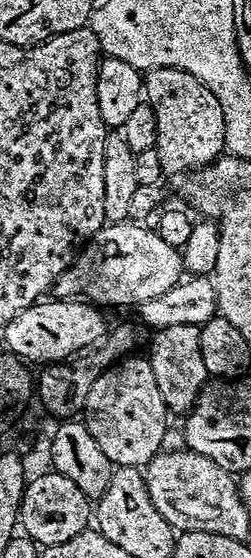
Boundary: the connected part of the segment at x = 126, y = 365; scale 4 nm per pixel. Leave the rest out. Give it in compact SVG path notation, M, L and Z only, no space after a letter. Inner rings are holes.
M130 355L103 372L99 372L88 391L84 420L100 451L115 466L144 467L156 454L163 452L162 440L168 428L168 410L160 387L152 375L145 356Z

